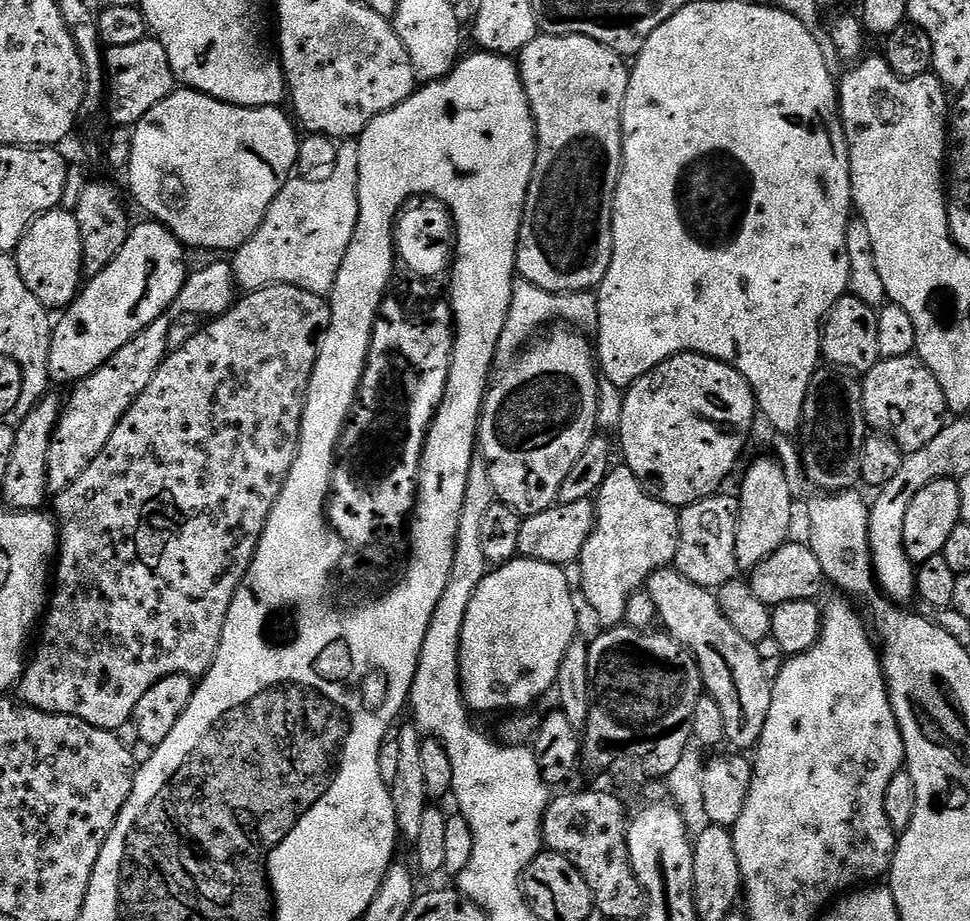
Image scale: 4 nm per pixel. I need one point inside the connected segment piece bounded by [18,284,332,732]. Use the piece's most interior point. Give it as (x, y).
(159, 530)

